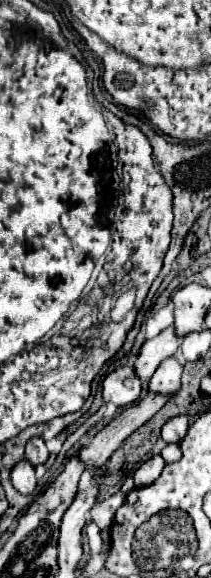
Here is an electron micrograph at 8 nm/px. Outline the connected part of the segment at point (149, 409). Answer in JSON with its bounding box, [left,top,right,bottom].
[78,393,174,469]

